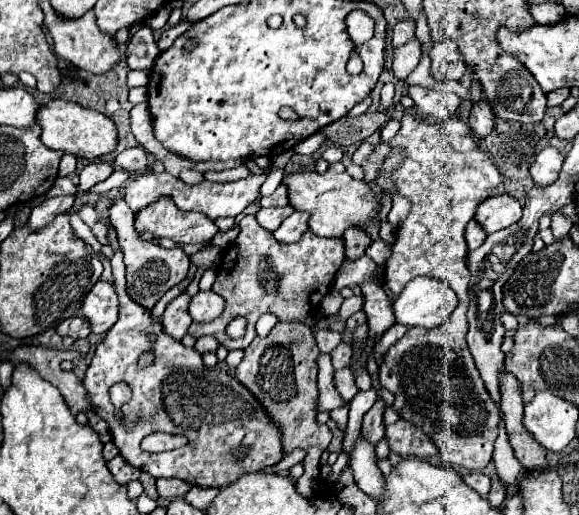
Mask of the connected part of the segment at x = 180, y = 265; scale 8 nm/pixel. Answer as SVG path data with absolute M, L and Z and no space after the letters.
M118 195L110 207L110 223L118 229L118 239L124 251L124 263L126 263L126 293L140 303L146 309L152 309L158 299L172 289L174 285L178 285L182 279L186 279L188 269L190 269L190 259L188 255L180 249L164 249L160 245L148 243L148 241L138 241L136 229L134 229L134 213L130 211L130 207L126 205L124 197Z

